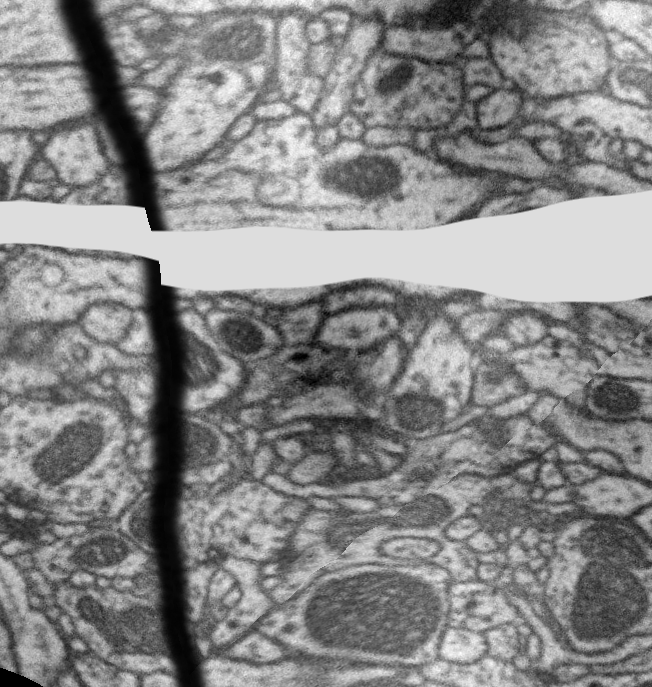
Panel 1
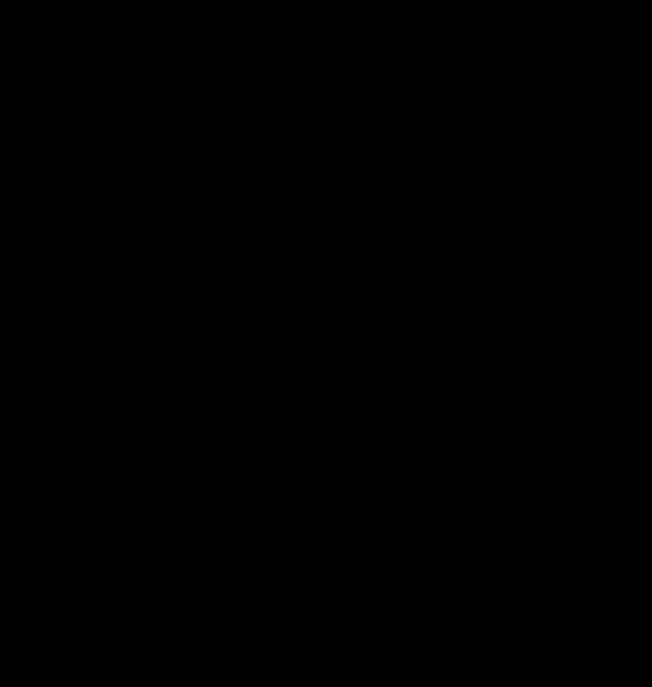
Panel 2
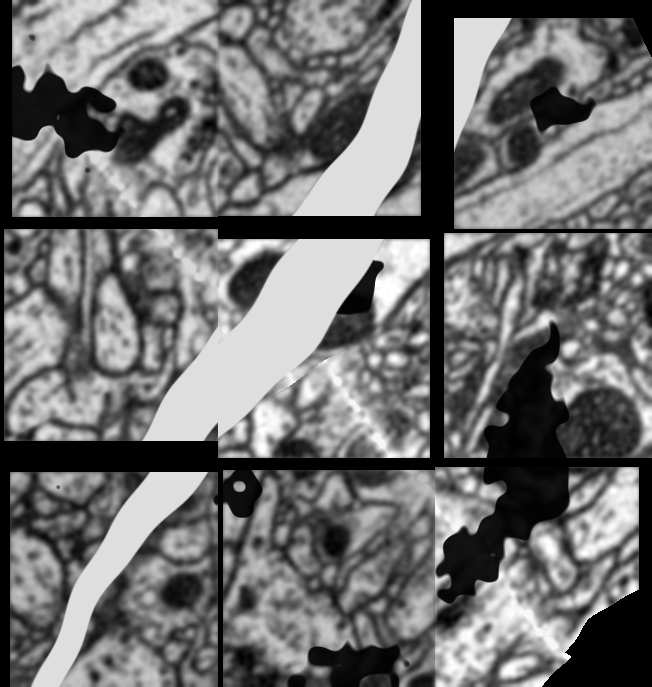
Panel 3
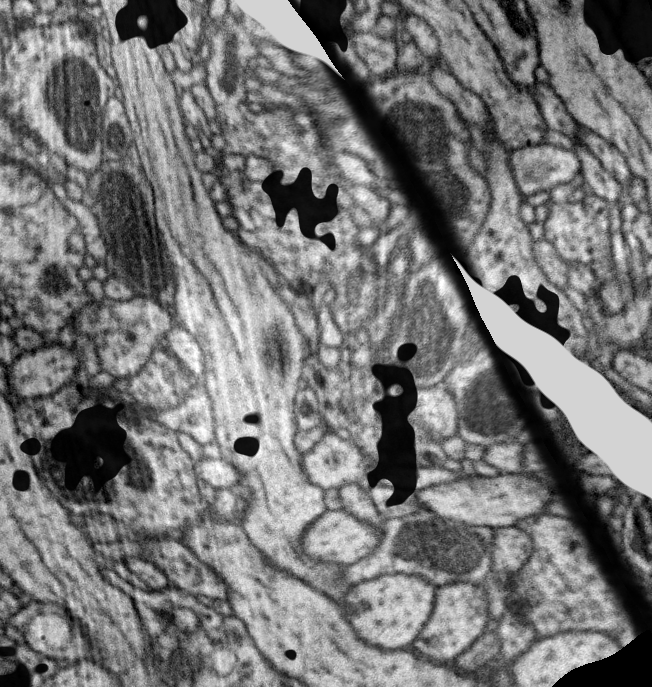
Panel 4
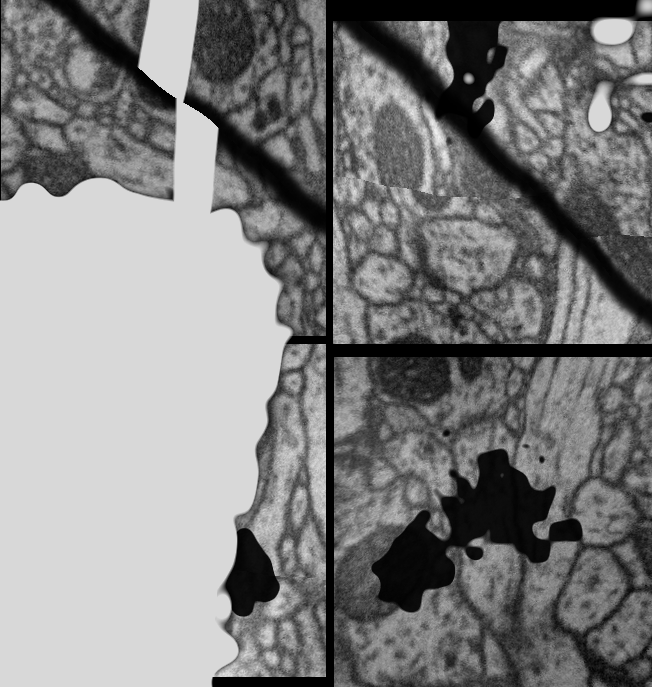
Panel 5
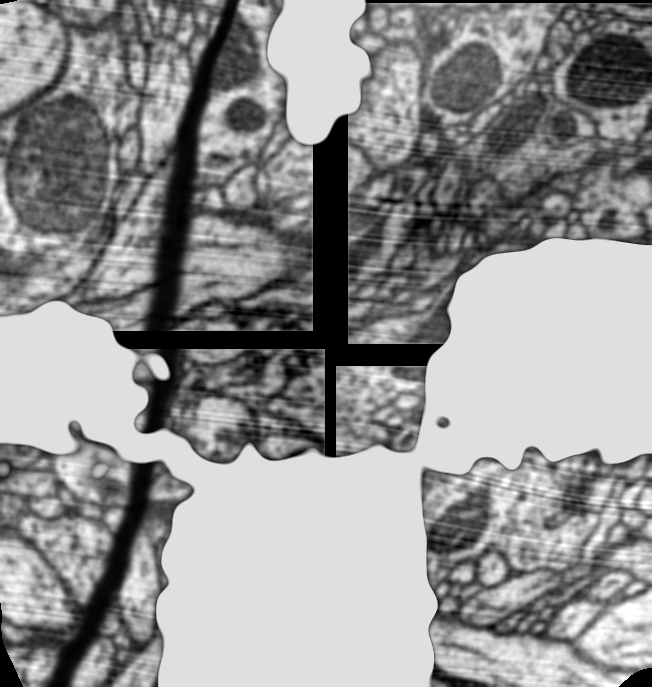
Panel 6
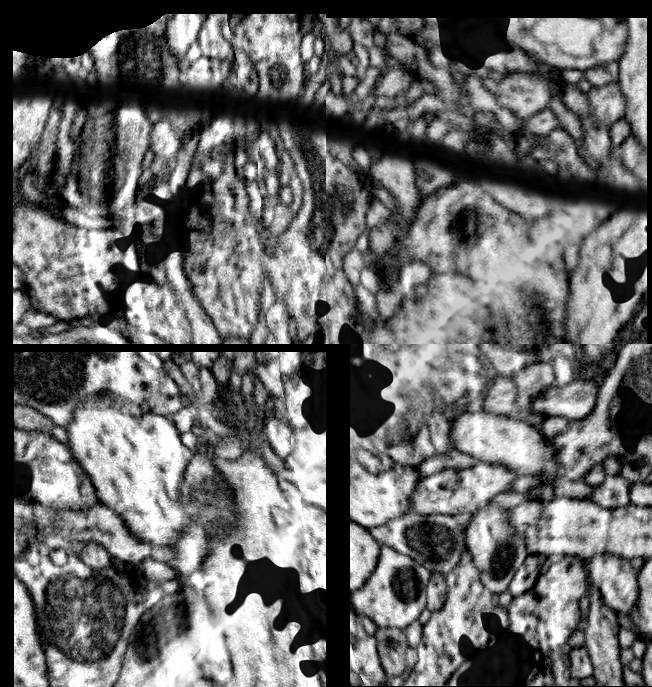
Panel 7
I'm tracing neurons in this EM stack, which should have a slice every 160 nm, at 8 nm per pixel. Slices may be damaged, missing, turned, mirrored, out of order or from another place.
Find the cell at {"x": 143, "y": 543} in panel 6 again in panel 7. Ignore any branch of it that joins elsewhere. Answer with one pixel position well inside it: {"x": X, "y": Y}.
{"x": 554, "y": 526}

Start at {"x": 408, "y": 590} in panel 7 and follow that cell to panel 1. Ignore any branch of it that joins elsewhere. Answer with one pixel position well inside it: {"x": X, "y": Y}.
{"x": 71, "y": 150}

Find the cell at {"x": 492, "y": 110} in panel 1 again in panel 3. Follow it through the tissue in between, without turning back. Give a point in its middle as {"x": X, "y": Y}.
{"x": 235, "y": 23}

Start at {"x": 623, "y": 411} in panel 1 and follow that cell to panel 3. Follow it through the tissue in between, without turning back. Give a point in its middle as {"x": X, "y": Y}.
{"x": 518, "y": 147}

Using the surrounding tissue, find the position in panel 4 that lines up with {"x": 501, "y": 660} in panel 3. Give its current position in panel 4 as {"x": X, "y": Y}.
{"x": 631, "y": 238}

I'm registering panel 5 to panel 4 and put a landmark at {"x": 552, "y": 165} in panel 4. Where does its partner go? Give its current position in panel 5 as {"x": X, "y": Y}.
{"x": 317, "y": 592}

